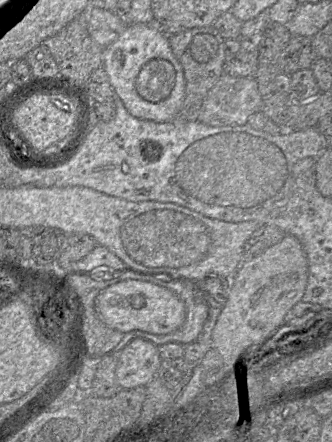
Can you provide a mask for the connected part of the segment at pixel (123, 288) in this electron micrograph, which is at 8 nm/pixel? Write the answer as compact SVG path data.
M125 280L105 288L96 298L96 311L108 327L122 333L139 330L151 334L170 334L185 322L183 301L167 288L140 280Z

